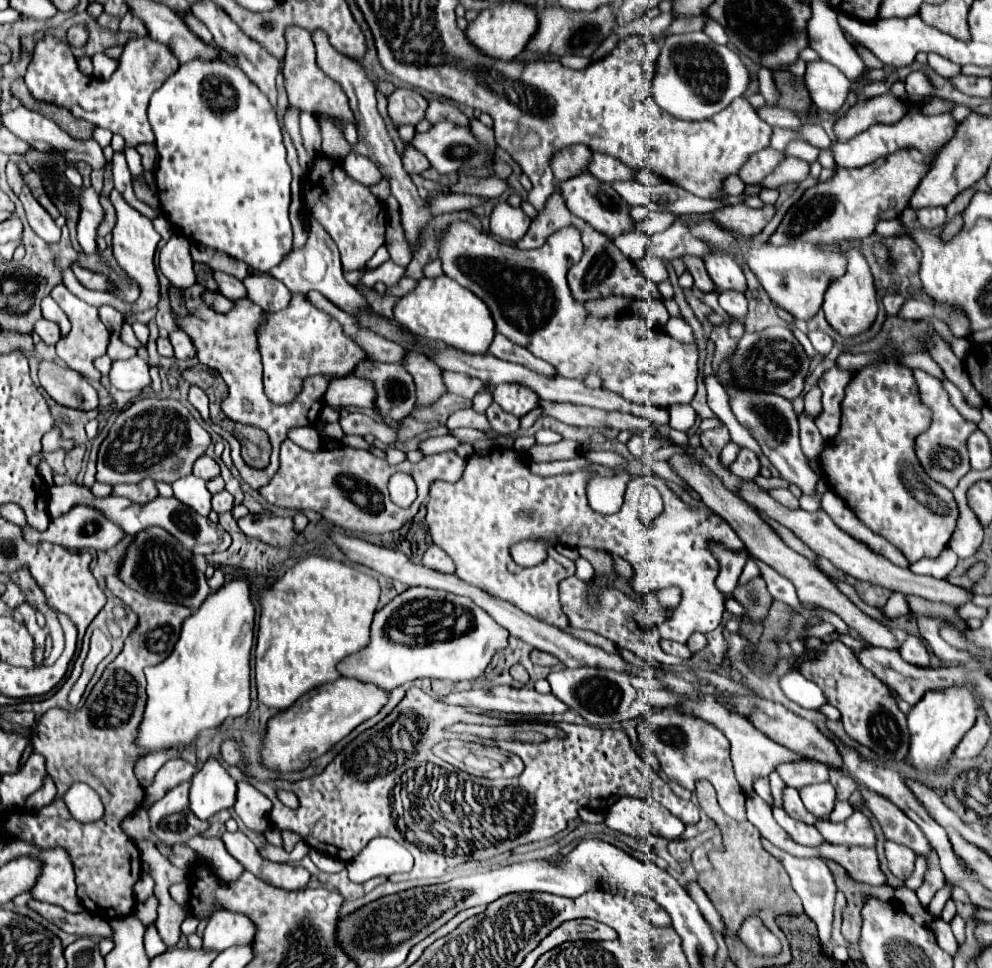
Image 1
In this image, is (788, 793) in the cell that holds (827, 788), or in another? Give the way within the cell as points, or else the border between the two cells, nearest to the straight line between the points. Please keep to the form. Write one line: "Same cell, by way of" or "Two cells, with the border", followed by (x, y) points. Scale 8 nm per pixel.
Two cells, with the border (798, 790), (803, 805), (807, 808), (807, 811), (809, 811), (811, 815), (814, 815), (818, 820)

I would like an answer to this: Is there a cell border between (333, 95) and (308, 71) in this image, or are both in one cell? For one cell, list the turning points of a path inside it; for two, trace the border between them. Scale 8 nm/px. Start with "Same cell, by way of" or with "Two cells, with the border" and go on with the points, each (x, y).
Same cell, by way of (320, 83)

